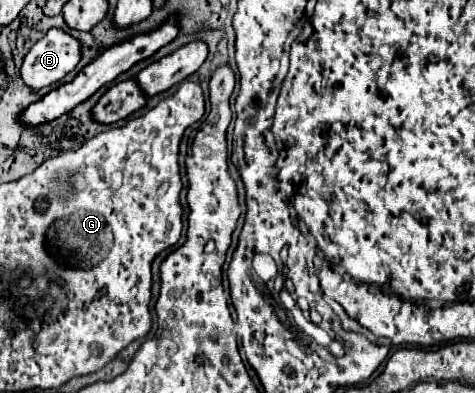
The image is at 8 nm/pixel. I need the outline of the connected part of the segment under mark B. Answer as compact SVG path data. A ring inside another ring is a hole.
M50 28L24 56L20 76L28 88L40 90L60 82L78 62L80 42L64 30Z

